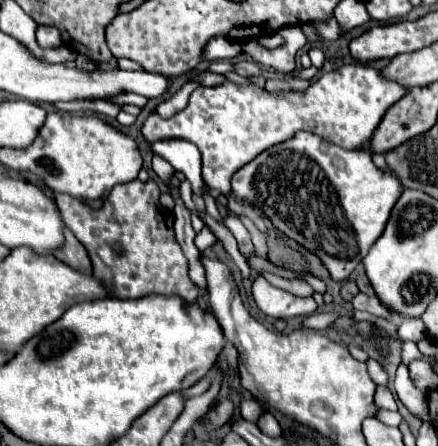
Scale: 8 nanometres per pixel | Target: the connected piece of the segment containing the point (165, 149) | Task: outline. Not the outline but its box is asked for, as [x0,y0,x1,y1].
[151,139,203,195]

